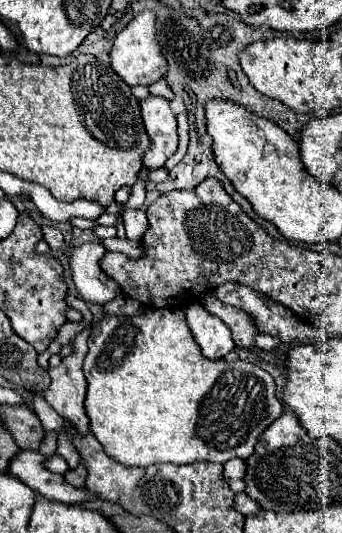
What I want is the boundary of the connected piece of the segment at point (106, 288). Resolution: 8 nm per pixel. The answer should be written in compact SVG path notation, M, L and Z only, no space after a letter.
M42 227L44 241L62 253L68 255L72 275L76 289L80 291L82 299L90 303L104 305L116 297L116 281L112 281L102 269L100 269L100 259L104 255L104 245L102 243L84 243L80 247L68 245L62 241L62 233L54 227Z

